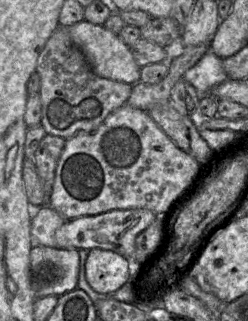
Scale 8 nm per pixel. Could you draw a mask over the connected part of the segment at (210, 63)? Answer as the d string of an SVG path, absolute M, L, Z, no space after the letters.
M209 50L183 75L183 79L196 89L199 100L200 97L208 95L215 86L227 79L222 61L223 59Z

